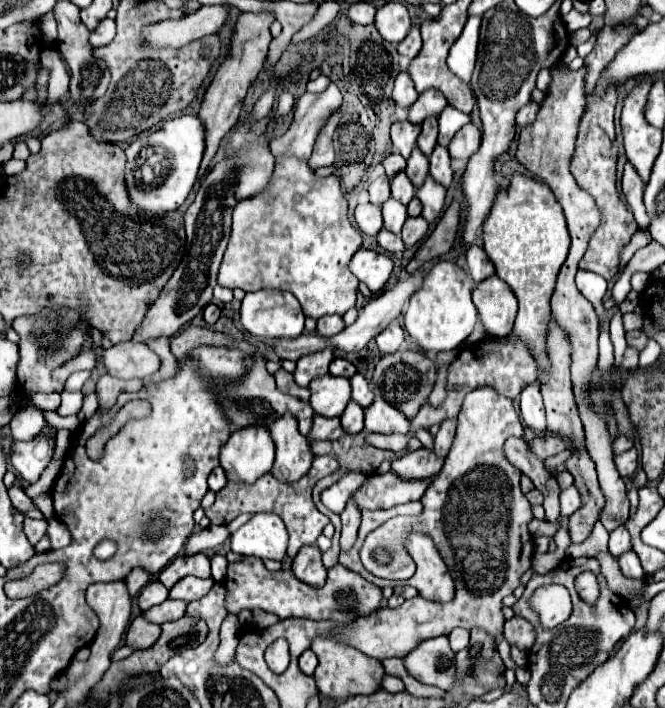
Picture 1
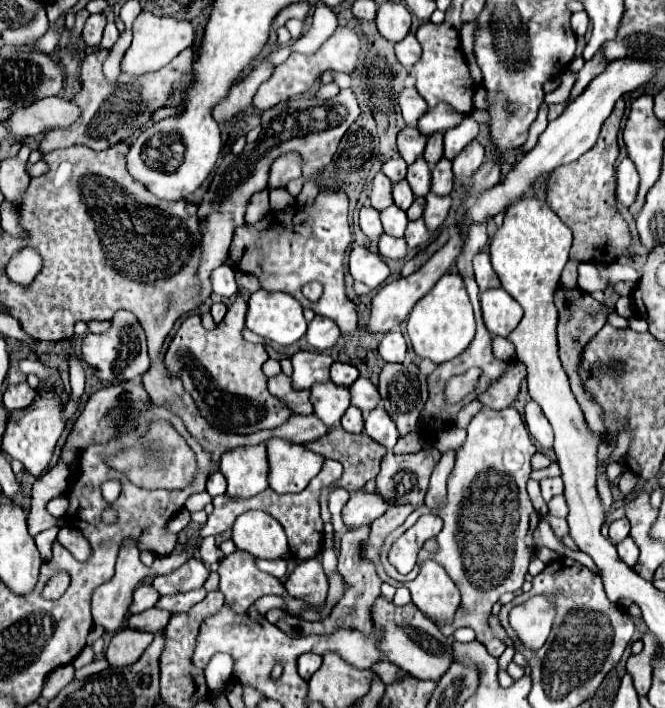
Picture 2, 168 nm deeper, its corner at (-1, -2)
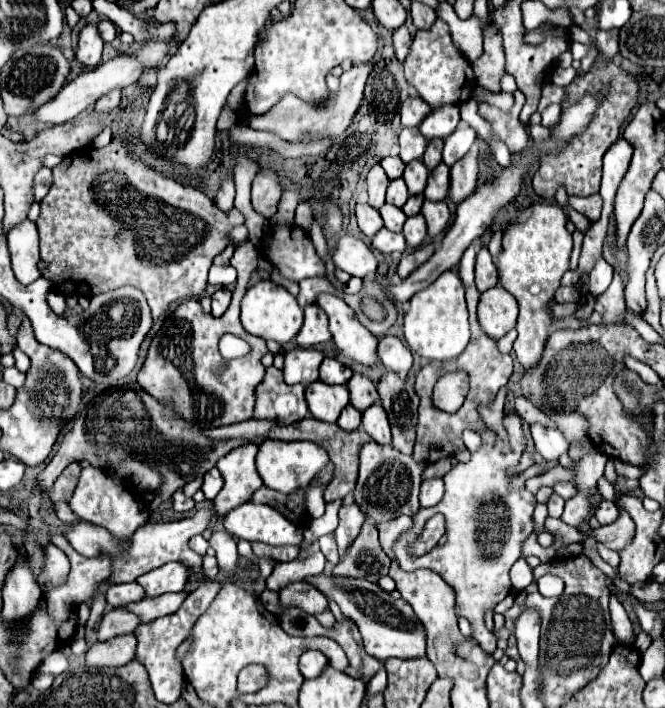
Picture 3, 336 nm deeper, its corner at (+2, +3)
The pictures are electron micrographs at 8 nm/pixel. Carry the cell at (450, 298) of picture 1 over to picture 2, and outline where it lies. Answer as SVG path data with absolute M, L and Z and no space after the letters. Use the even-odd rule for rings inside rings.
M446 273L412 309L408 317L408 337L416 355L432 359L434 363L444 363L458 357L474 339L476 323L472 313L472 303L468 299L464 281L460 273Z

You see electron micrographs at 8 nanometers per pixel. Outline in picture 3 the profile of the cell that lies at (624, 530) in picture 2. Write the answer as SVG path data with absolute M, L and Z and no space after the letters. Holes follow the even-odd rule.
M601 500L601 502L595 506L593 514L595 514L595 518L599 520L599 524L611 524L611 522L617 520L619 510L617 510L617 506L615 506L613 502L609 502L609 500Z

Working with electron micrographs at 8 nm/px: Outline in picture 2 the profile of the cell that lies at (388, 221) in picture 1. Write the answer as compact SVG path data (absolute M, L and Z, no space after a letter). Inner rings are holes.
M390 205L386 207L382 213L382 225L384 225L384 233L392 235L392 237L402 237L404 235L404 229L406 229L406 223L408 223L408 217L406 213L396 207L396 205Z

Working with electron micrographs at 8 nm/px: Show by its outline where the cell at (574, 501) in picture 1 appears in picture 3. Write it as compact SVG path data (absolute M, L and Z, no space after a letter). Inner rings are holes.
M553 494L553 496L549 498L549 502L547 502L547 506L549 506L549 516L559 518L561 512L563 512L563 504L565 504L565 500L563 500L559 494Z

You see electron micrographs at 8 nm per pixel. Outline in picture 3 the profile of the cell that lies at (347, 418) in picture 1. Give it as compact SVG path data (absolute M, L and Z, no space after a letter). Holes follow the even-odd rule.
M347 404L347 406L343 408L337 424L339 424L343 430L353 432L353 430L357 430L357 428L361 426L361 412L359 412L357 408L353 408L351 404Z

